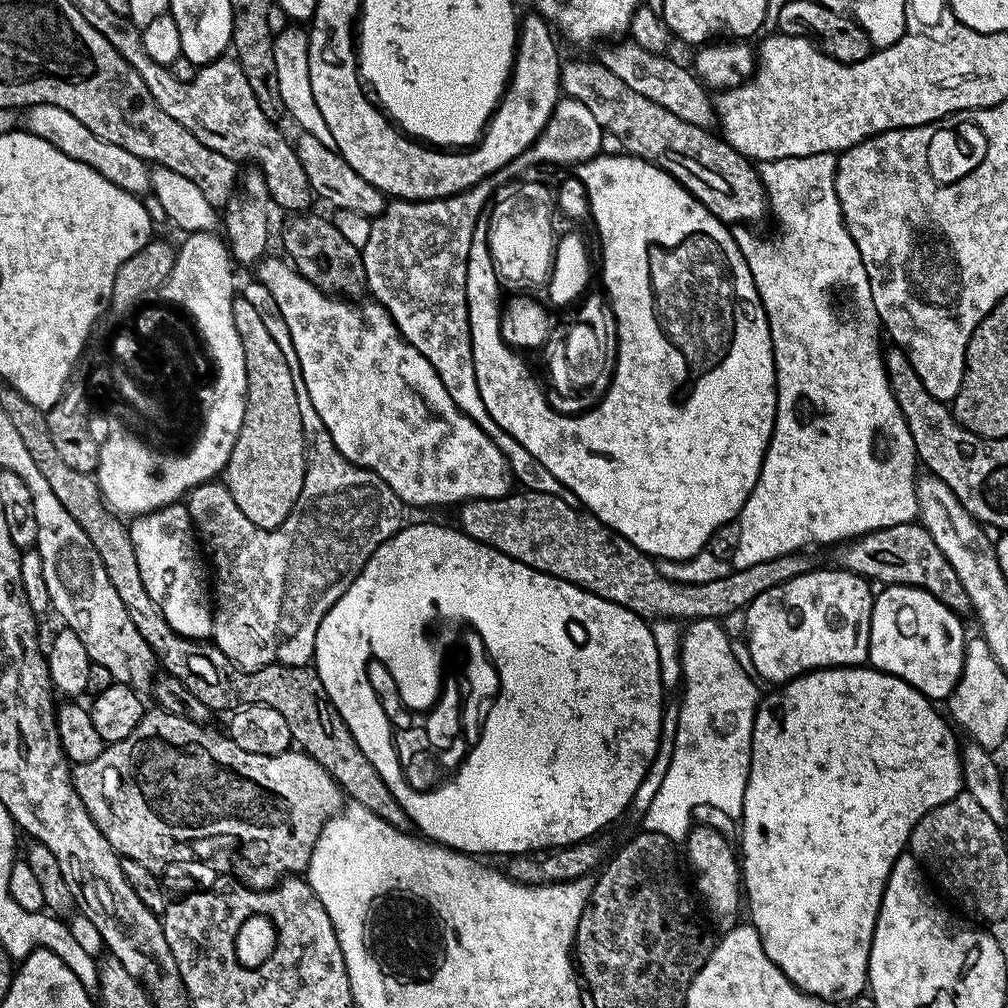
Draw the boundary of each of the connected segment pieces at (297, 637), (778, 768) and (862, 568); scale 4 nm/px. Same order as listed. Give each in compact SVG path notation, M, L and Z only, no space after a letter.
M259 282L251 283L242 288L242 294L246 298L246 302L252 303L254 310L258 310L258 314L262 314L262 322L266 322L266 330L270 330L274 342L278 342L278 350L282 350L282 354L286 356L289 368L293 370L293 380L298 390L298 410L304 416L304 442L306 445L306 471L304 473L302 494L298 494L298 502L294 506L294 510L290 510L290 514L282 521L279 528L271 530L260 528L260 538L252 538L252 531L256 527L249 520L243 518L228 520L230 495L228 487L223 482L209 482L198 485L187 493L186 503L188 513L192 519L192 526L195 528L199 543L206 553L207 563L210 568L212 564L213 570L216 571L216 580L220 583L217 588L216 585L214 588L211 639L216 647L222 650L224 659L232 661L232 663L245 670L264 668L267 664L293 664L302 668L316 655L316 635L318 634L318 626L322 622L322 618L330 610L330 606L334 606L334 602L338 602L338 598L342 598L342 594L346 594L346 590L354 582L354 578L366 566L370 554L374 554L374 550L378 550L378 546L382 546L382 542L386 542L395 532L400 531L405 523L404 512L406 512L406 506L398 498L398 494L394 494L394 490L390 490L390 486L386 486L386 482L382 482L382 478L378 478L378 474L374 474L365 468L359 468L357 464L351 464L338 450L338 446L334 446L334 438L330 438L330 430L326 430L326 426L322 426L322 418L318 418L318 410L314 410L314 402L310 402L309 395L306 394L306 386L302 383L302 376L299 372L298 354L294 352L294 342L290 342L290 330L286 330L286 321L282 319L282 314L278 310L278 302L274 302L274 294L270 294L270 290L266 290L266 286L262 286Z
M871 666L817 668L815 672L805 672L798 679L779 685L765 700L763 697L759 701L752 731L752 761L744 795L744 814L739 825L740 844L738 840L746 916L762 938L762 950L766 950L766 958L770 958L770 962L774 962L774 966L786 974L793 986L821 1002L849 1000L865 991L874 926L890 870L896 859L905 855L910 834L921 818L930 814L930 810L942 806L942 802L950 802L950 798L959 796L963 789L960 765L962 748L959 743L956 745L956 736L948 729L949 721L944 721L936 713L936 708L933 701L918 689L910 687L905 680L899 680L888 672L879 672Z
M919 522L877 528L874 532L865 532L863 536L855 537L851 543L841 548L844 548L838 561L841 569L863 576L869 582L881 580L879 583L884 586L909 584L911 588L921 588L934 594L934 598L958 614L969 611L966 590L959 582L958 574L954 574L954 566L946 562L946 554L938 550L938 542L930 538L924 525Z

